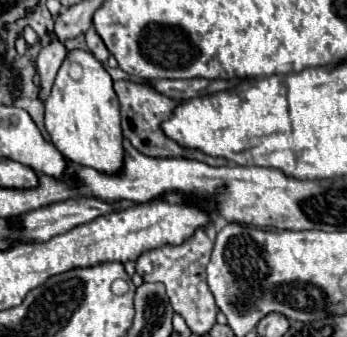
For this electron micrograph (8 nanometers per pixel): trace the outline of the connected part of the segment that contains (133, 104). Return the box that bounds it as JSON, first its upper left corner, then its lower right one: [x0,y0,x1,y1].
[114,80,228,166]

